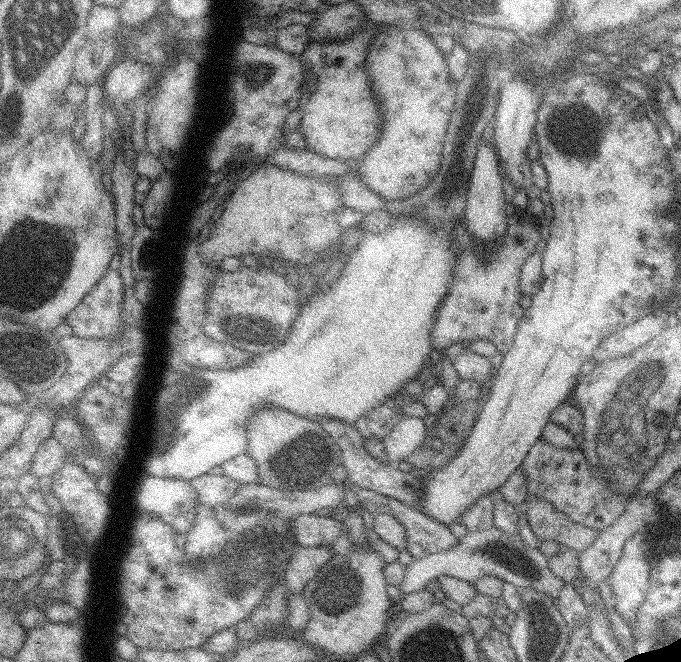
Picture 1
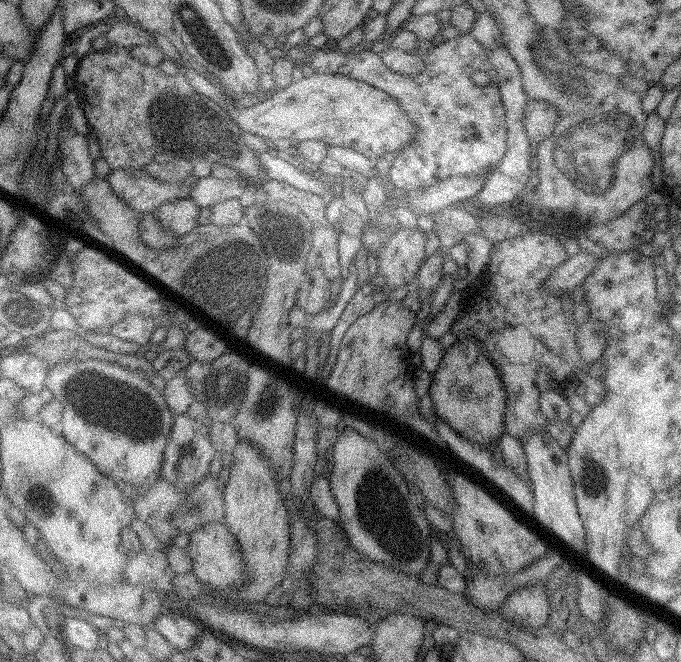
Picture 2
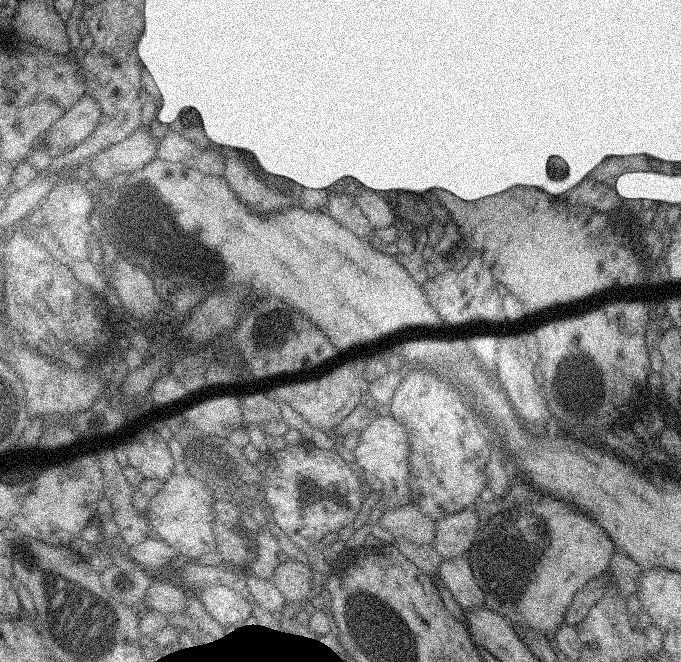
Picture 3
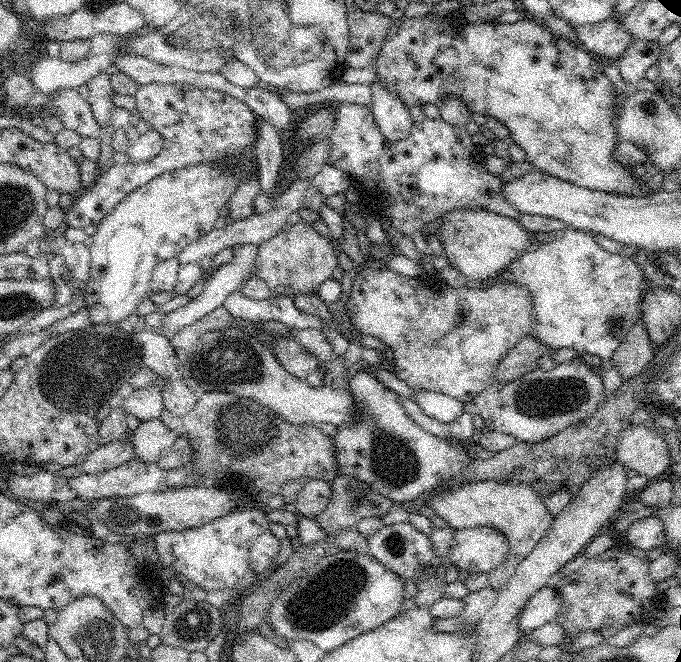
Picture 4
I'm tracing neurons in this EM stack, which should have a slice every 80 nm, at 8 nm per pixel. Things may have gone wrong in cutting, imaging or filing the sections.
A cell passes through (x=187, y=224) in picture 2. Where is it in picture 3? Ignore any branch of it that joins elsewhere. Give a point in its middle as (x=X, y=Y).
(x=135, y=152)

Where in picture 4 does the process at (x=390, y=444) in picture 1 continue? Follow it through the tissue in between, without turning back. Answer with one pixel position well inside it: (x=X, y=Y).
(x=231, y=277)

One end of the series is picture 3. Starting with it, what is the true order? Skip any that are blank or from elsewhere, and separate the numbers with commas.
3, 1, 4, 2

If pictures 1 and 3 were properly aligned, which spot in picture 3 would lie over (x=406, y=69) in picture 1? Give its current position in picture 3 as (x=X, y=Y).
(x=446, y=471)

